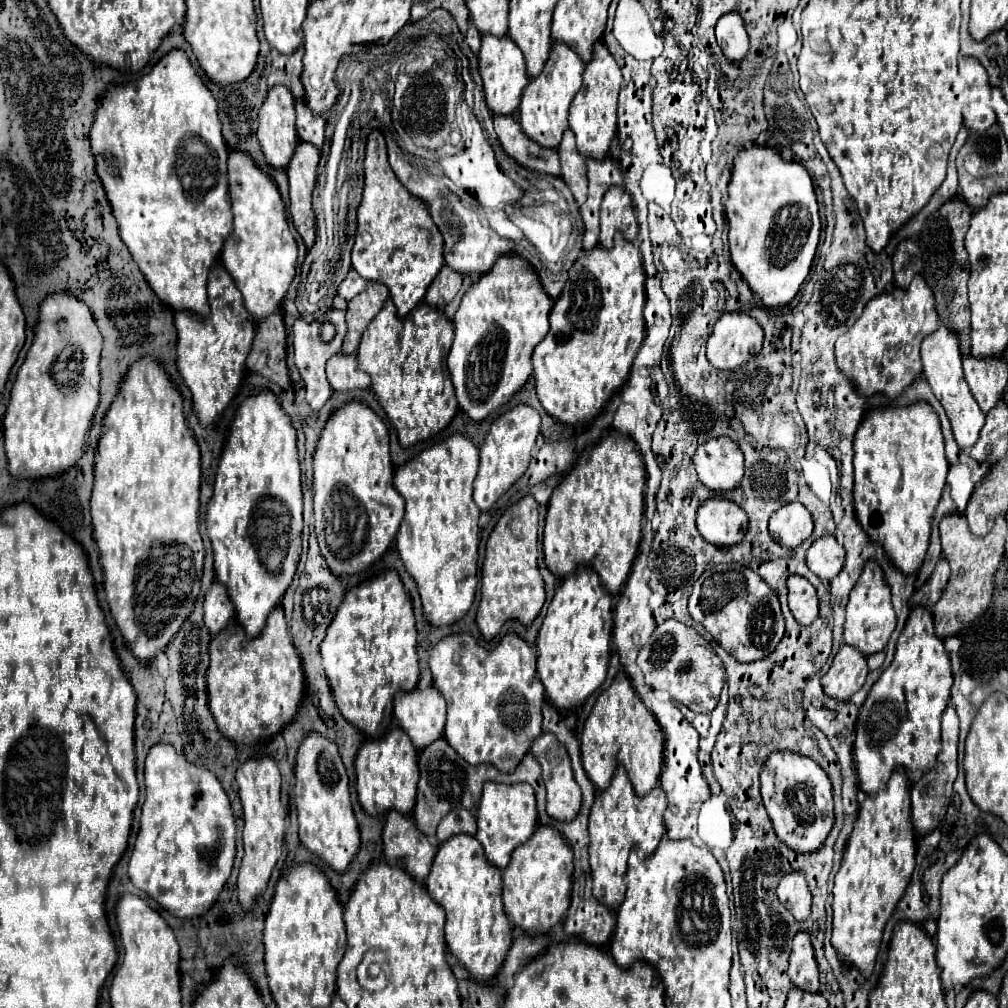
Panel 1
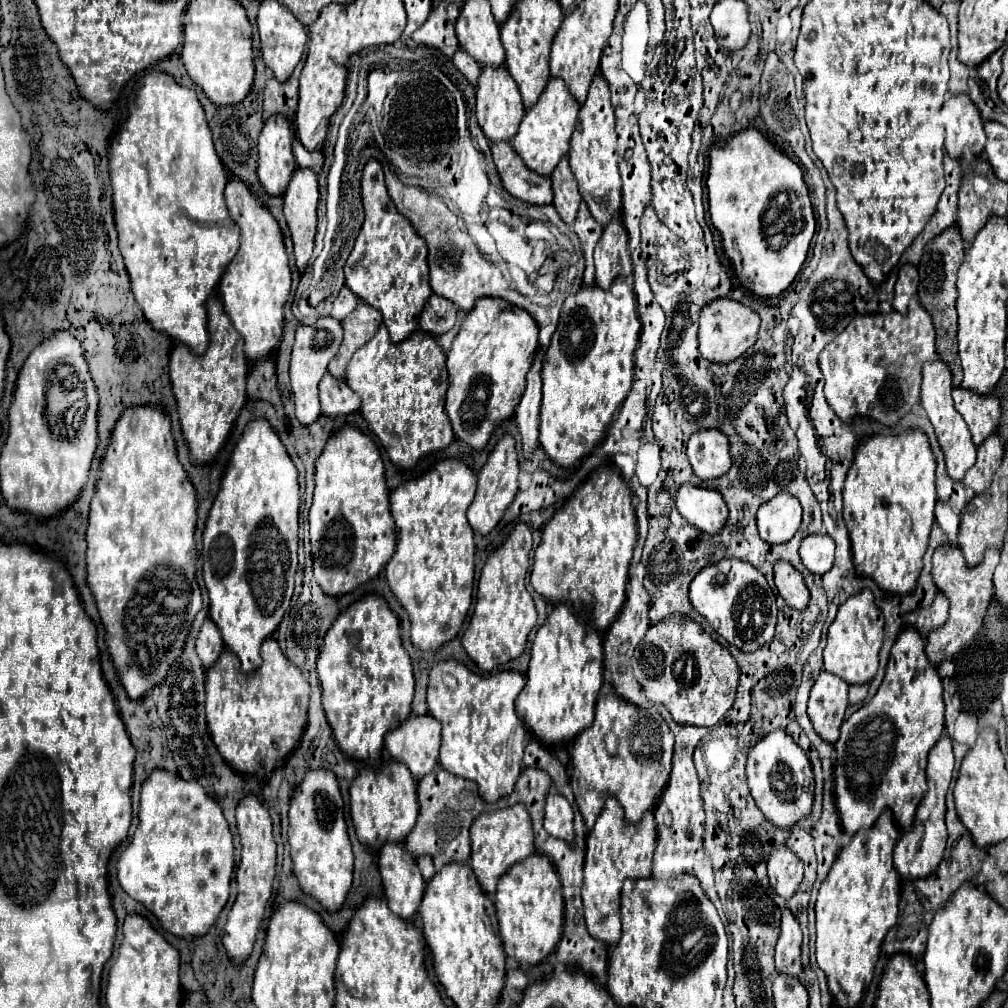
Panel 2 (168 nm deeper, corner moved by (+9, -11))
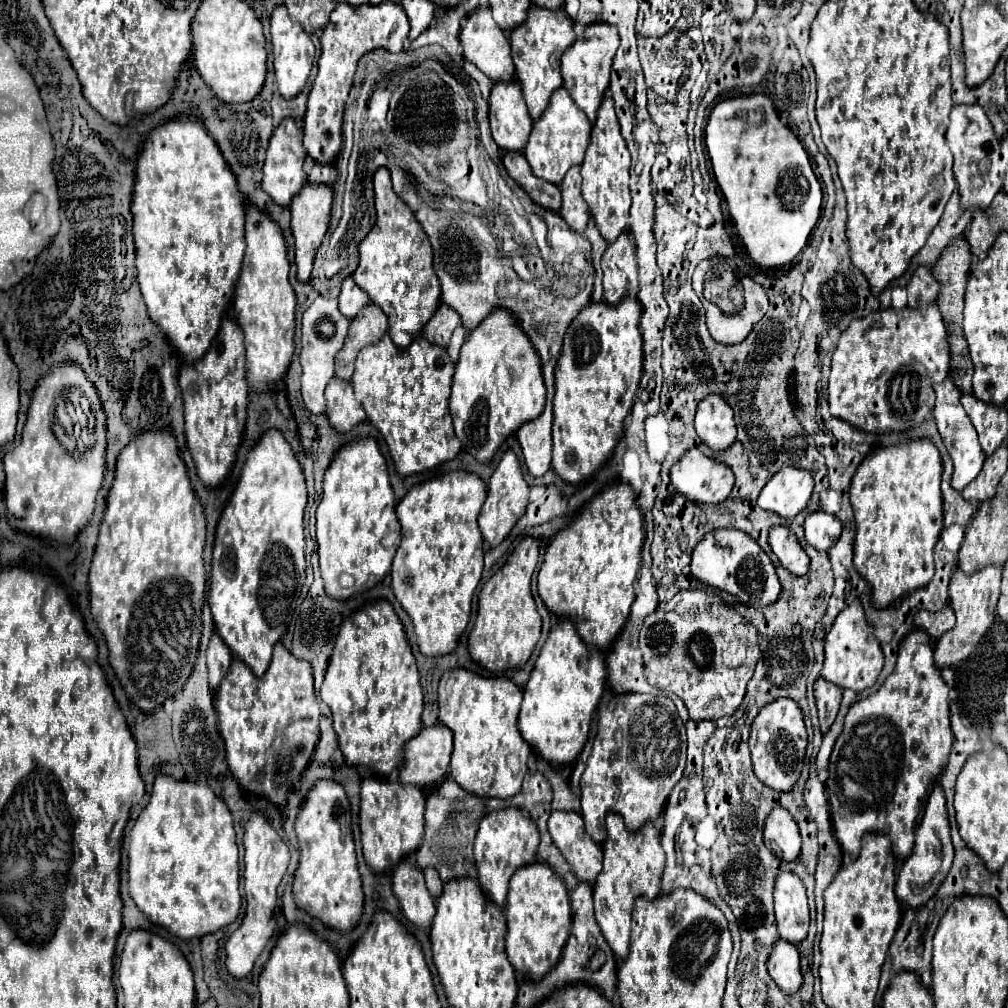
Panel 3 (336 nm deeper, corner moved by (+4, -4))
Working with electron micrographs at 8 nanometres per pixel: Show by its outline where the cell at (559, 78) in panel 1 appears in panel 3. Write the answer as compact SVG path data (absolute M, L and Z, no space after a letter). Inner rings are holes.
M560 87L552 93L550 103L540 115L540 119L534 121L532 133L524 147L524 157L528 159L530 169L536 177L560 185L564 173L572 165L582 163L584 149L588 147L588 137L590 137L590 121L584 117L584 111L576 107L574 99L568 95L568 89Z

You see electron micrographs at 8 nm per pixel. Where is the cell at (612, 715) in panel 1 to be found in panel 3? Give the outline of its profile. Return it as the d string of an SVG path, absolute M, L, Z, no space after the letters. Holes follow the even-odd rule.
M622 693L610 697L610 701L602 703L596 719L596 737L592 745L592 753L586 761L586 769L580 781L580 797L582 797L582 817L586 823L586 831L592 839L602 843L606 839L606 813L618 813L624 817L628 831L638 831L650 819L658 819L662 813L668 795L674 785L682 779L682 771L686 765L686 729L676 713L676 705L672 699L662 695L640 695L640 693Z

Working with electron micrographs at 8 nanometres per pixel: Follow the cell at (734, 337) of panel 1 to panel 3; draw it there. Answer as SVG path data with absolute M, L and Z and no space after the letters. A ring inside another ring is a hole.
M766 297L756 299L756 311L750 311L750 307L754 307L752 303L754 301L744 299L744 307L740 309L740 313L726 315L720 309L716 309L714 303L706 299L704 303L706 305L706 325L708 325L712 339L718 343L726 343L726 345L742 343L768 309Z

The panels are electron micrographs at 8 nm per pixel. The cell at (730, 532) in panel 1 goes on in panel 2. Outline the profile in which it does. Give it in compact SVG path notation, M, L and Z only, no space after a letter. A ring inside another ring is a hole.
M681 484L675 496L679 514L701 532L719 532L727 520L727 506L723 496L711 488Z

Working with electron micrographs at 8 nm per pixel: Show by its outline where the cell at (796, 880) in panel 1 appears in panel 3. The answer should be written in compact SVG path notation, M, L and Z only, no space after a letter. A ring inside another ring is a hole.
M774 807L768 815L764 827L764 843L774 855L778 855L786 863L796 861L800 857L802 839L794 819L786 809Z

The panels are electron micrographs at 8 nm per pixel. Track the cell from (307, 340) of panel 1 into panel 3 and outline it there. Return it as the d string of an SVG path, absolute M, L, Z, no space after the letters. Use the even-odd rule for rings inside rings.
M316 297L316 301L304 311L302 315L302 351L300 351L300 365L302 365L302 399L310 413L320 415L324 413L324 387L334 375L334 357L344 343L350 319L344 317L338 309L336 299Z

